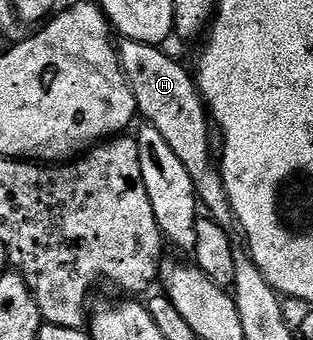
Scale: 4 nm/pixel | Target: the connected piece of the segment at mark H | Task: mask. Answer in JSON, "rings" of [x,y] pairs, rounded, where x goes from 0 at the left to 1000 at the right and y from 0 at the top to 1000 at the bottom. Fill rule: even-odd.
{"rings":[[[387,115],[371,141],[393,215],[419,250],[435,335],[447,347],[454,338],[473,371],[508,379],[508,394],[534,412],[534,426],[546,426],[559,462],[585,474],[585,497],[610,509],[633,600],[668,618],[658,621],[665,641],[684,644],[716,679],[754,682],[757,629],[732,588],[671,397],[674,341],[607,200],[601,209],[572,176],[514,150],[527,144],[482,126]]]}

